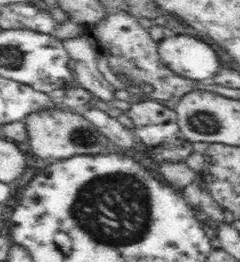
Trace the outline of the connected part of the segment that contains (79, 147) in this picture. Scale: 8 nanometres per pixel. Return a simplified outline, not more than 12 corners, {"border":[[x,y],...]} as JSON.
{"border":[[71,111],[25,119],[33,155],[67,161],[115,153],[107,135]]}

